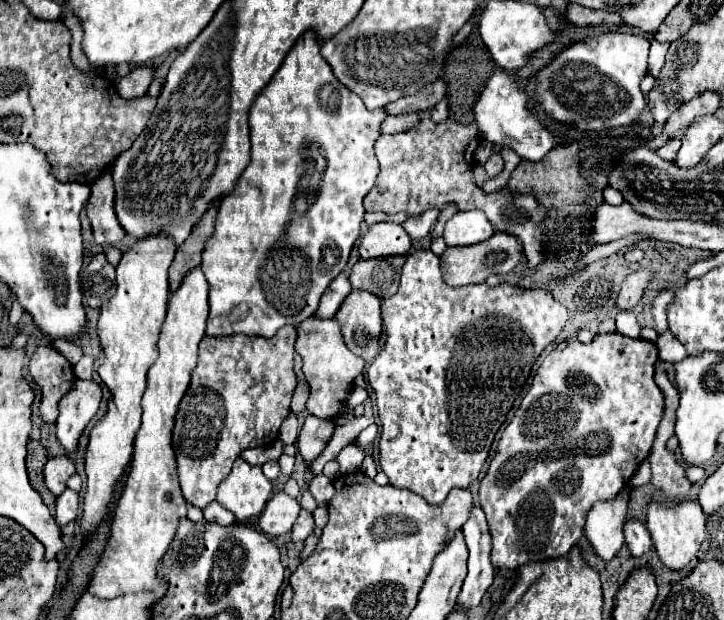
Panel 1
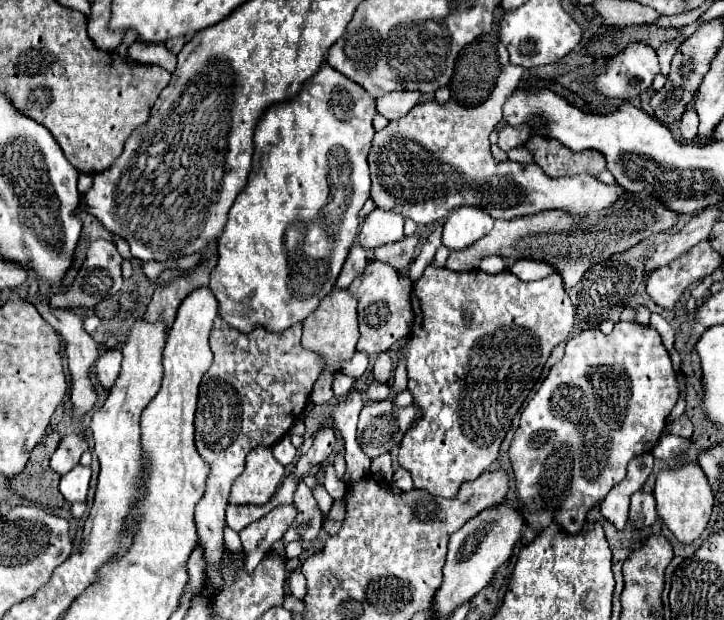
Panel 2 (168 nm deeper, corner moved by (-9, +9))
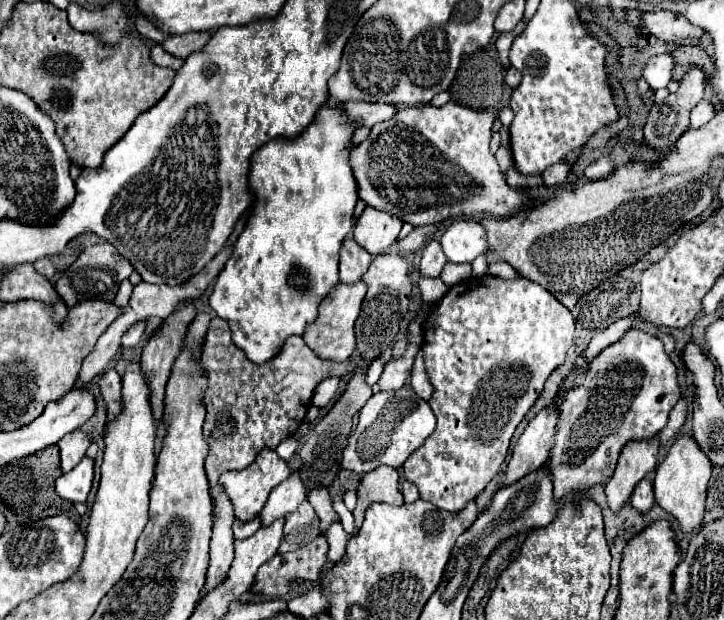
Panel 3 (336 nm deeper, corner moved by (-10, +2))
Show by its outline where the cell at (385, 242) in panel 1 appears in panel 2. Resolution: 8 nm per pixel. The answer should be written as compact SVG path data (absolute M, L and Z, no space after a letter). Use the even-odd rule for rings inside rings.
M375 207L363 221L359 231L359 243L365 249L375 249L387 243L401 241L405 237L403 233L403 217Z

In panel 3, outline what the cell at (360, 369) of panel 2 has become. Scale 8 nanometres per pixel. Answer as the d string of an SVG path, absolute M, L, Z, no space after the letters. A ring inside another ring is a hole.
M212 318L210 328L208 328L208 336L204 342L204 368L208 372L208 386L206 386L206 396L204 396L204 404L206 404L206 420L204 420L204 438L208 442L208 458L206 458L206 476L210 482L210 494L214 500L214 512L212 512L212 542L210 542L210 566L208 566L208 574L206 574L206 584L200 592L200 598L196 604L200 604L200 600L206 598L206 594L210 594L210 590L214 590L218 584L222 584L226 580L226 574L230 570L230 564L234 560L234 538L232 538L232 522L234 518L234 508L222 488L222 484L218 482L220 476L224 472L230 470L244 470L248 464L254 462L256 454L262 448L276 448L284 438L290 438L296 434L296 430L300 428L308 408L310 408L310 398L314 394L314 390L318 388L318 384L326 378L338 376L344 378L350 368L352 368L352 360L344 360L344 362L334 362L334 360L326 360L320 358L318 354L314 354L306 342L300 336L290 336L284 346L280 348L280 352L270 358L264 364L254 364L252 360L246 358L246 354L236 348L236 344L230 338L230 328L226 324L226 320L222 318Z

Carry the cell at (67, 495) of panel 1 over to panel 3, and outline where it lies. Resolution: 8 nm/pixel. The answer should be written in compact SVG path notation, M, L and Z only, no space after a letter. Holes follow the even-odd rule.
M84 456L76 468L72 468L68 474L62 474L56 480L56 492L60 498L70 502L86 502L88 492L92 488L92 478L94 478L94 460Z

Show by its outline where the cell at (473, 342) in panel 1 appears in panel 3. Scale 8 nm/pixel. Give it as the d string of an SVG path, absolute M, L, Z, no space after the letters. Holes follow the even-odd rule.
M482 276L452 286L430 306L422 326L424 368L434 388L430 408L438 422L432 436L404 462L404 478L418 486L422 500L448 512L460 512L498 474L516 426L540 396L552 370L564 364L574 336L574 316L536 282Z

